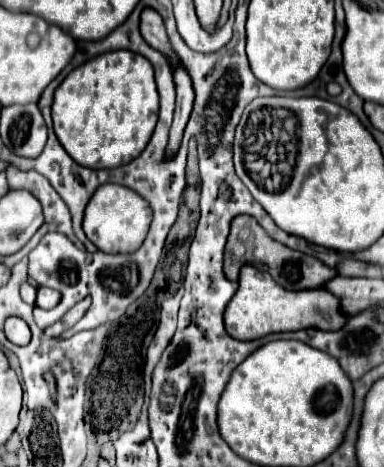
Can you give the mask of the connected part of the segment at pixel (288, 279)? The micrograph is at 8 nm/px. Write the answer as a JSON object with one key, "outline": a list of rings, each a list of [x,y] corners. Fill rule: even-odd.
{"outline":[[[239,214],[233,218],[231,222],[231,232],[229,232],[229,238],[227,238],[227,244],[225,244],[225,260],[223,260],[223,272],[225,276],[231,280],[231,282],[237,282],[239,278],[239,268],[243,264],[253,264],[257,266],[259,270],[267,270],[273,280],[287,288],[287,290],[307,290],[307,288],[321,288],[327,280],[331,280],[337,272],[329,266],[325,266],[323,262],[319,262],[317,258],[313,256],[307,256],[299,250],[291,250],[287,248],[285,244],[281,242],[275,242],[257,222],[253,216],[247,216],[247,214]]]}

